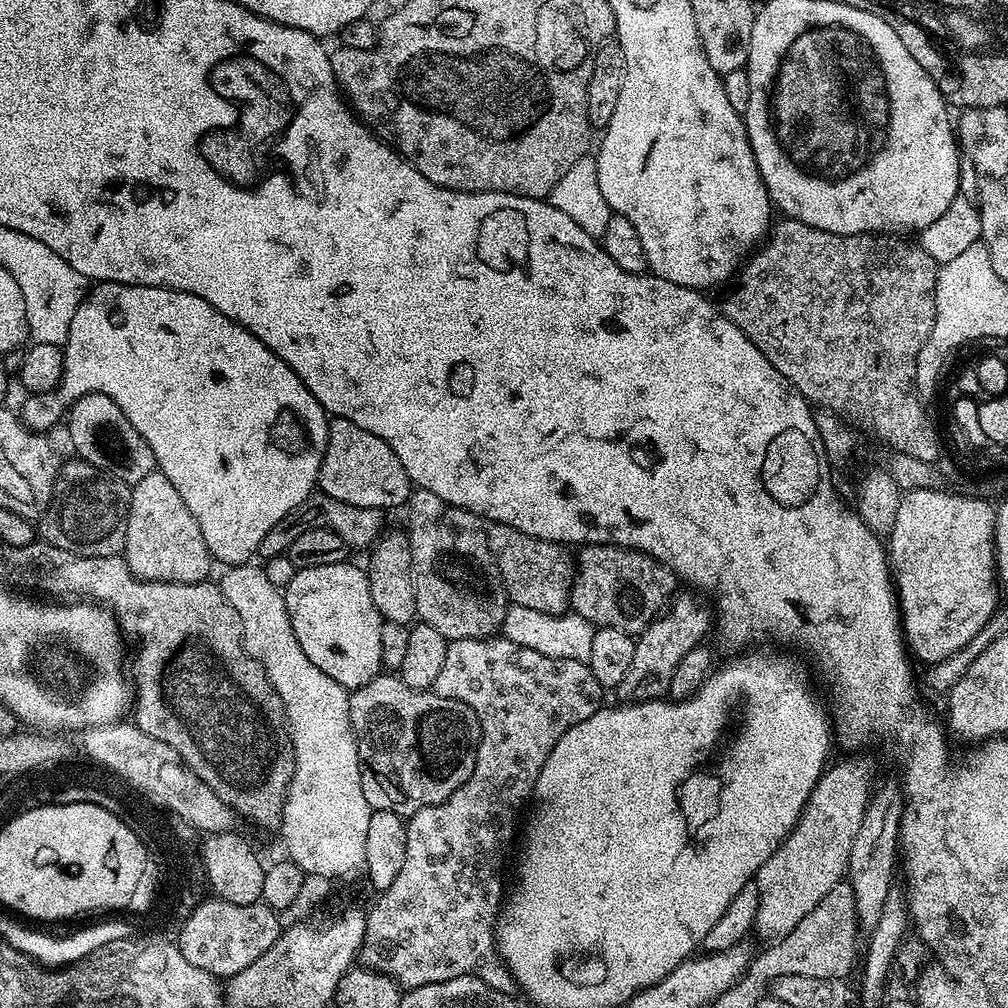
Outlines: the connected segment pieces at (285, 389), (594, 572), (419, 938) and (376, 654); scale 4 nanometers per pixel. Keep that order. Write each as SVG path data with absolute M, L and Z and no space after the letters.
M100 282L85 295L78 306L78 314L74 314L74 322L70 322L70 334L64 345L64 370L60 385L55 394L63 406L71 406L78 398L86 394L106 394L122 406L122 410L138 434L146 438L150 450L156 459L156 467L163 472L170 482L174 482L174 490L182 494L182 502L186 502L186 510L194 514L194 522L198 522L198 530L202 530L202 538L210 550L213 561L224 563L224 566L235 566L249 563L259 553L262 538L282 522L282 518L293 515L303 505L307 496L317 491L320 478L320 467L324 451L328 445L329 413L310 394L310 390L300 381L298 374L274 350L270 350L250 330L246 330L226 314L222 314L210 302L198 298L189 292L179 292L173 288L155 288L145 284L113 284Z
M585 544L577 552L580 553L575 553L574 556L570 608L589 620L593 626L617 628L623 632L639 634L660 615L677 591L676 573L660 560L655 560L645 552L639 552L637 548L624 548L621 544Z
M485 638L482 640L453 640L446 650L446 662L439 672L434 685L434 690L440 696L448 696L451 700L461 700L474 714L480 723L480 745L476 751L475 760L471 761L472 773L467 773L464 785L446 802L435 804L432 808L419 808L407 817L406 823L406 862L402 862L402 870L398 870L398 878L390 882L390 886L384 892L379 893L376 900L376 913L368 916L368 935L360 948L358 957L359 963L366 968L373 968L376 972L386 974L391 980L396 981L401 989L407 990L426 986L434 982L446 982L450 978L473 975L482 982L486 982L494 990L509 994L517 991L518 985L512 971L508 969L508 963L500 955L500 949L496 943L496 926L502 907L502 901L506 896L504 888L504 859L508 856L508 847L512 844L512 835L516 832L516 819L520 816L520 811L524 808L524 803L533 799L538 774L542 774L542 766L546 766L546 758L550 750L578 722L590 718L599 708L602 707L603 696L606 696L605 689L601 688L598 678L589 670L587 663L582 660L571 660L570 658L550 658L546 654L538 654L538 650L530 650L526 646L518 646L518 642L507 638Z
M345 562L302 568L296 571L294 578L290 578L290 582L282 591L294 638L298 638L298 646L302 646L306 658L310 658L314 666L330 674L334 682L349 690L366 686L366 682L381 675L382 626L385 619L381 616L378 606L374 606L374 598L370 596L368 573L363 567L355 568L352 562Z

